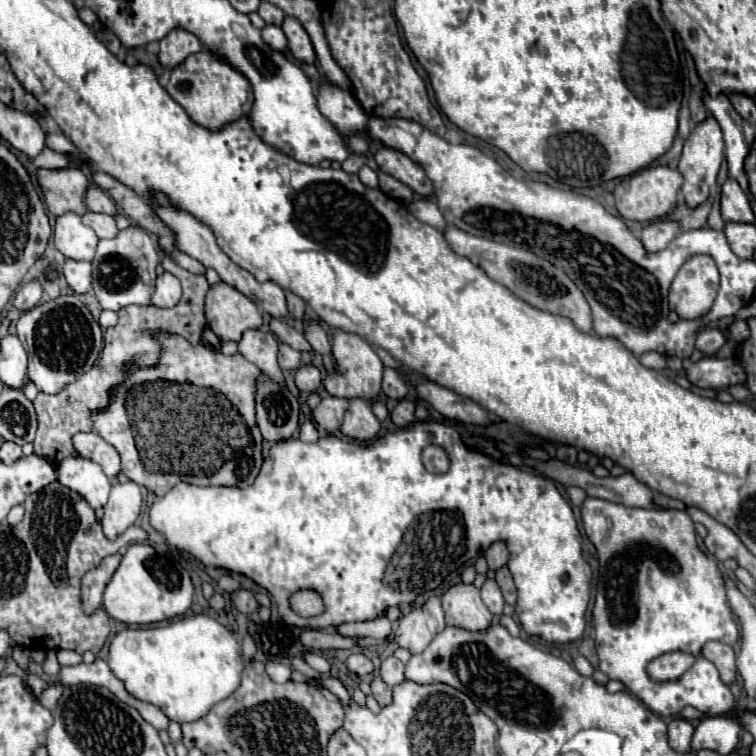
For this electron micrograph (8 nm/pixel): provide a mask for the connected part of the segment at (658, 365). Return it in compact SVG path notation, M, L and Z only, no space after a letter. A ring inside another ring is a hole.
M651 351L651 353L643 353L643 355L639 357L639 361L641 361L645 367L657 369L657 371L663 371L663 369L667 367L665 357L663 357L663 355L659 355L659 353L655 353L655 351Z

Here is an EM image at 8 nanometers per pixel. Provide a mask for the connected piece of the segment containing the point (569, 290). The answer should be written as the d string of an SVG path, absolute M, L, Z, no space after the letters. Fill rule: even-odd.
M449 225L445 229L445 239L455 253L469 257L493 281L499 281L501 285L505 285L523 301L527 301L533 307L539 307L543 311L569 317L577 325L577 329L581 329L585 333L589 333L593 329L593 319L591 319L589 305L587 305L583 293L577 289L577 285L561 269L557 269L549 261L545 261L545 259L541 259L535 253L525 251L525 249L515 249L511 245L497 243L497 241L485 241L485 237L473 237L473 235L457 229L455 225Z

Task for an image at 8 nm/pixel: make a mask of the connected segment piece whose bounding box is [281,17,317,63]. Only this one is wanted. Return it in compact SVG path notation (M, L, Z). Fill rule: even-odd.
M285 17L281 27L289 39L289 51L293 53L293 57L299 61L305 61L305 63L315 63L317 57L313 51L313 43L311 43L307 31L301 27L301 23L293 17Z

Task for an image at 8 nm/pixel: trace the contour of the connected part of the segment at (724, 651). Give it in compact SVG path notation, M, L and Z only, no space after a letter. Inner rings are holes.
M709 641L703 647L703 655L719 669L721 681L725 685L731 685L735 681L737 675L737 667L735 667L735 651L731 645L719 643L719 641Z

